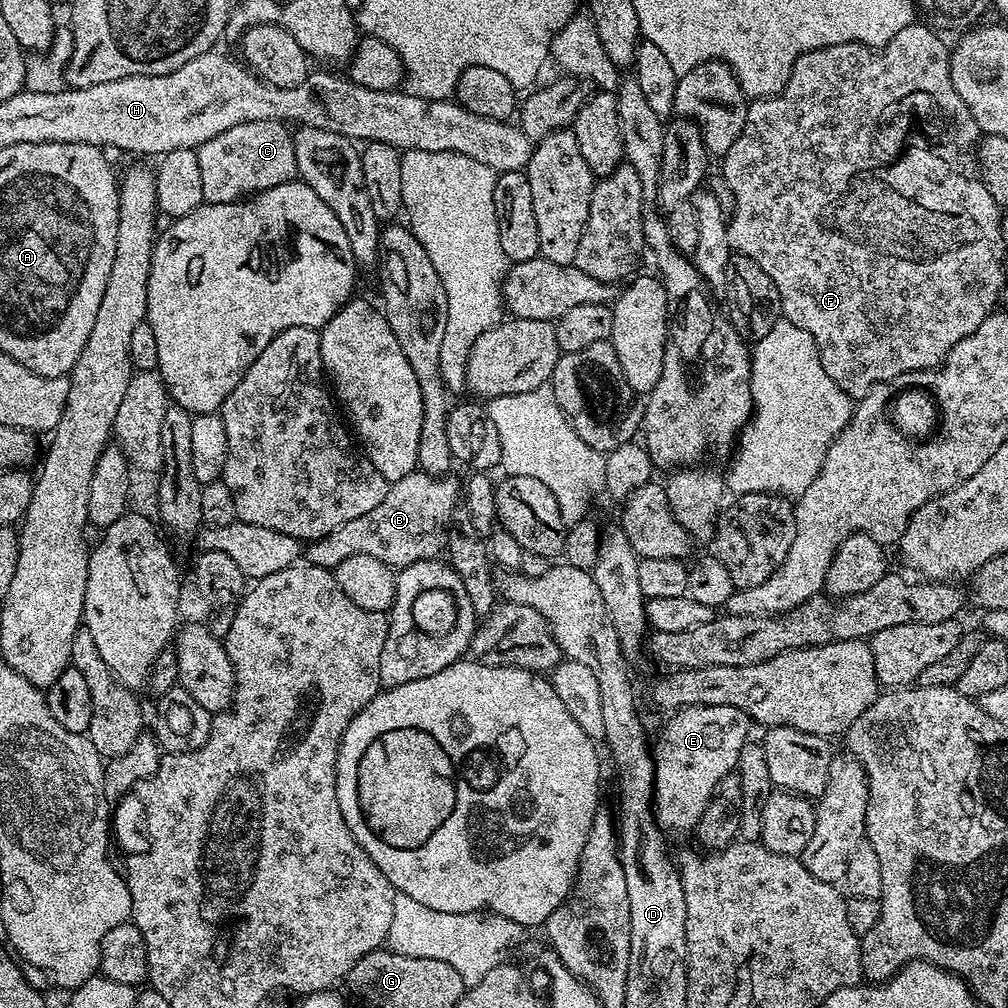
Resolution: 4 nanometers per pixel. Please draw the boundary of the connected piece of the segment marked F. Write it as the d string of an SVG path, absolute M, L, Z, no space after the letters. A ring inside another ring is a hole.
M913 22L910 26L906 26L906 30L898 30L898 34L894 34L894 38L890 38L888 45L879 50L867 48L865 44L854 43L822 46L802 53L794 62L794 70L790 70L790 78L780 95L756 98L749 103L748 121L742 126L742 134L736 139L734 146L730 146L728 153L722 157L722 164L724 164L722 175L724 181L730 186L736 203L736 209L730 214L728 221L728 241L733 253L746 258L754 258L754 262L758 262L758 266L762 266L762 270L766 270L766 274L770 274L770 282L774 282L774 286L778 286L783 319L794 322L794 326L806 330L806 334L810 334L814 338L814 342L818 346L822 370L826 370L826 374L830 374L830 378L834 378L834 382L838 382L840 389L853 398L864 396L874 385L884 384L887 380L893 380L907 372L920 372L923 368L939 368L948 351L958 342L962 342L962 338L974 334L978 330L978 326L982 326L984 319L992 315L997 307L996 299L999 298L1000 291L1004 288L1006 241L1002 238L1002 226L1000 225L1002 209L994 202L987 184L978 175L976 151L982 133L974 122L974 114L970 114L966 102L962 102L962 98L958 98L958 94L954 90L954 82L950 76L950 48L949 45L946 46L940 41L939 35L941 36L941 33L933 30L927 23Z

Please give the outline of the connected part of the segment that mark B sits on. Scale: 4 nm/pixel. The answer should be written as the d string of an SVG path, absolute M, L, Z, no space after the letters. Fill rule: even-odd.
M417 470L406 474L406 478L391 481L386 498L382 498L374 510L362 514L362 518L350 518L350 522L338 526L338 530L330 530L330 534L311 541L306 548L307 563L334 570L338 562L353 554L370 554L370 558L378 558L378 562L386 562L399 570L414 562L437 559L448 543L448 525L462 492L454 477L452 474L427 476Z

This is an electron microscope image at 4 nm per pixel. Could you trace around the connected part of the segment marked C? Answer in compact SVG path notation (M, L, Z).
M279 120L242 122L196 148L205 201L232 206L258 192L293 183L298 176L293 133L284 128Z

